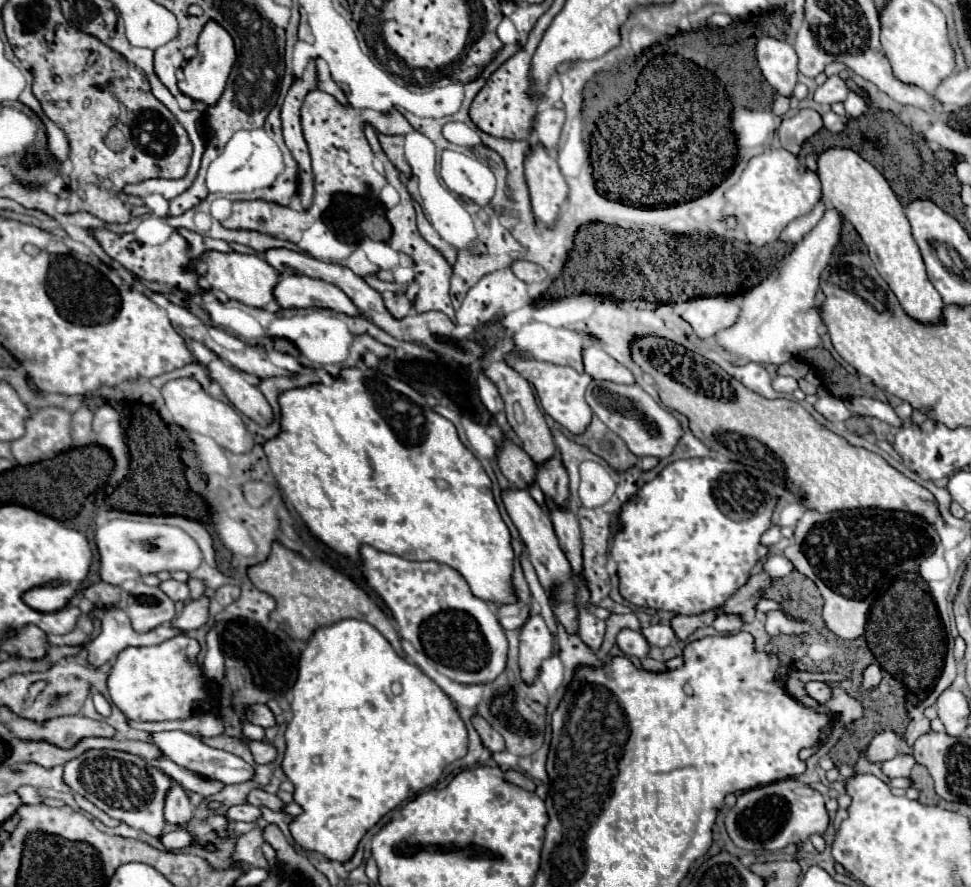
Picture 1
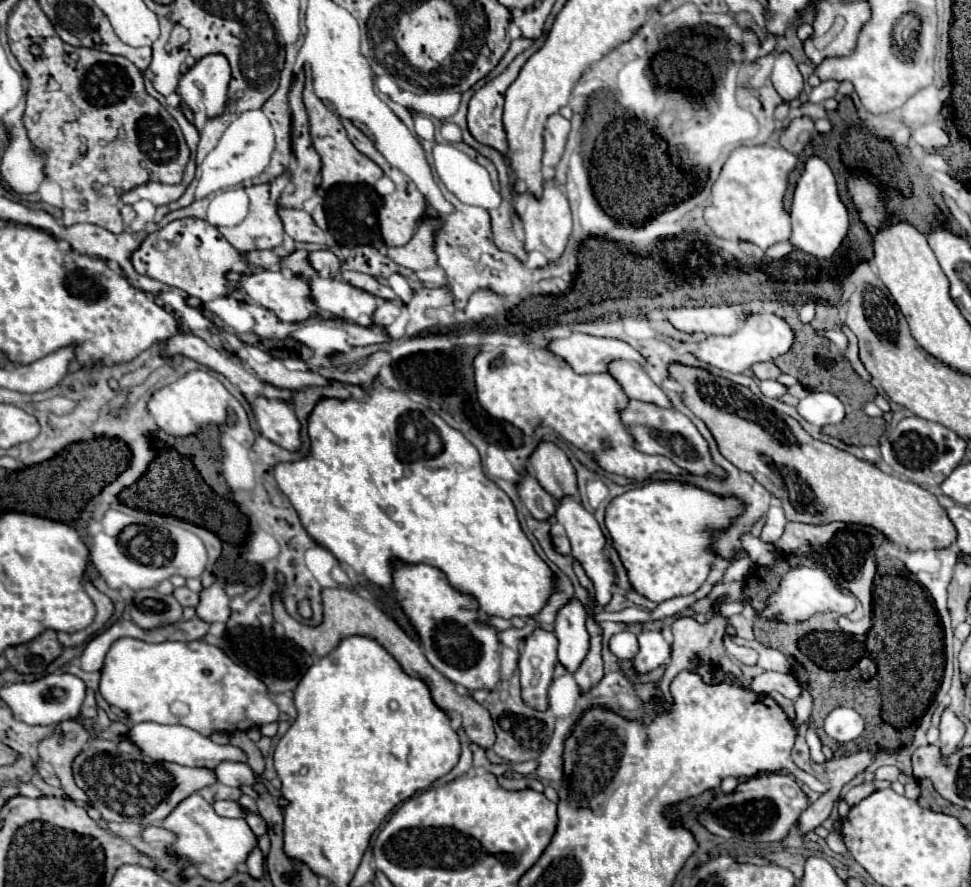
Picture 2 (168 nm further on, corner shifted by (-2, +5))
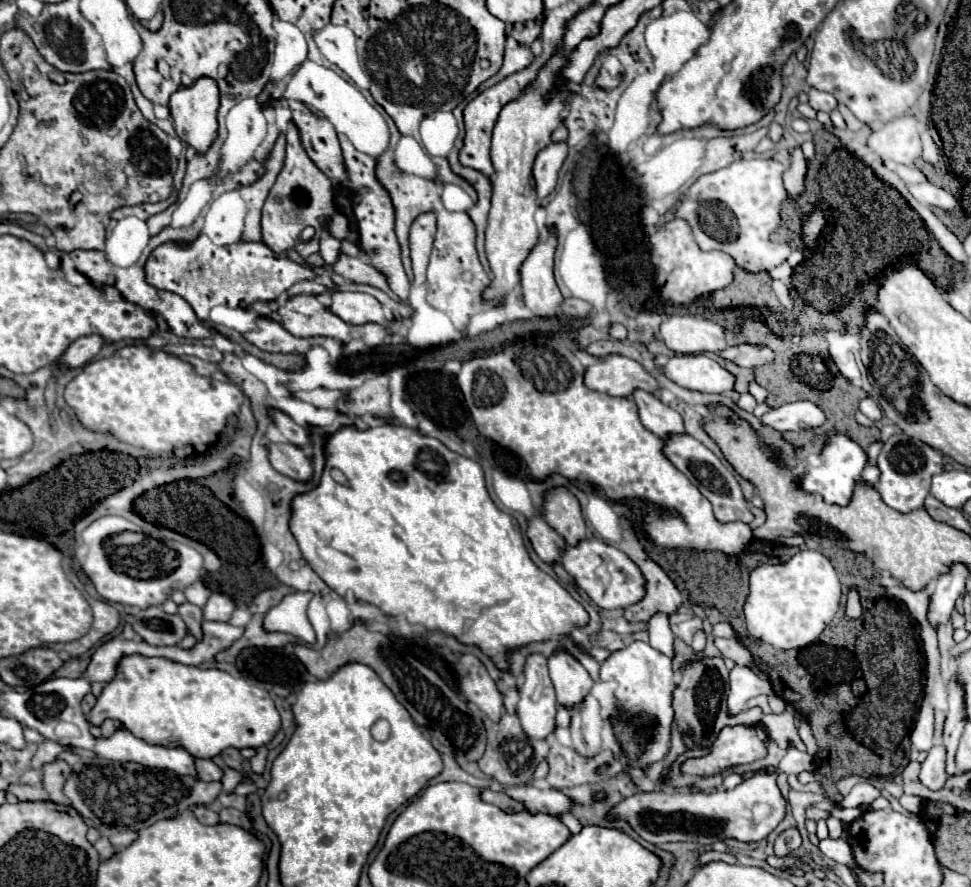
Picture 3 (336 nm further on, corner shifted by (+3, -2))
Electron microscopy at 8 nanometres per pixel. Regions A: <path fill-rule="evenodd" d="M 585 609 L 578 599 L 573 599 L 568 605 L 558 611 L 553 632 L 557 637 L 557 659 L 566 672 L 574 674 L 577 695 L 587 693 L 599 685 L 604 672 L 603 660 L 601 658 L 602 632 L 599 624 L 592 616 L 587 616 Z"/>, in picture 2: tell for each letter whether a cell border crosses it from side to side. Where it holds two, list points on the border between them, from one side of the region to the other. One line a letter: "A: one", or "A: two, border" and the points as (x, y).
A: two, border (588, 616), (585, 619), (585, 628), (589, 634), (588, 652), (583, 662), (573, 673)

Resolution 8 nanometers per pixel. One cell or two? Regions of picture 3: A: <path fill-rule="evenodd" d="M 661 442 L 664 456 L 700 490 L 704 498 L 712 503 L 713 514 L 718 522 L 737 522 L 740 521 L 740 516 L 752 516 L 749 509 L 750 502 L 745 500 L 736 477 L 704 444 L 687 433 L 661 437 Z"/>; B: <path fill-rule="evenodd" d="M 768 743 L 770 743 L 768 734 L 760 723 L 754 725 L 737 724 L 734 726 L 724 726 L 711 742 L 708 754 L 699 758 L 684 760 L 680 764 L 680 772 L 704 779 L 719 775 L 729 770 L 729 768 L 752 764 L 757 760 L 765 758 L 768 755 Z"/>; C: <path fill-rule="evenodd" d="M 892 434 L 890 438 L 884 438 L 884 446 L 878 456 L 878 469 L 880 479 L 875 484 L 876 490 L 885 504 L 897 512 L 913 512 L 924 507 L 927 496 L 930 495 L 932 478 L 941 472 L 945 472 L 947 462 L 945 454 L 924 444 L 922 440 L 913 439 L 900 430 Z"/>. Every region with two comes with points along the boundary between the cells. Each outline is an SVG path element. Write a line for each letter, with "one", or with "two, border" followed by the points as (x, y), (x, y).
A: one
B: one
C: one

